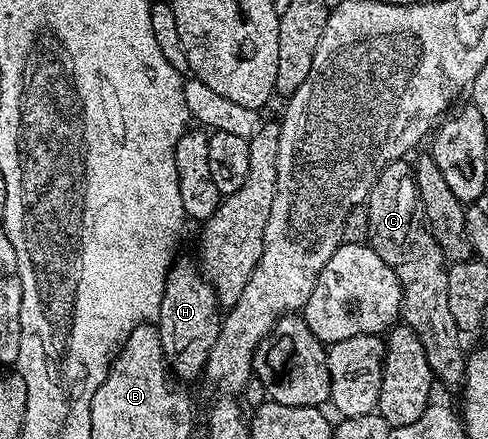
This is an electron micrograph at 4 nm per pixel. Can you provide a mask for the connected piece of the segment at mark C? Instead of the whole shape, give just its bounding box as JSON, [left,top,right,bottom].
[364,161,467,388]

